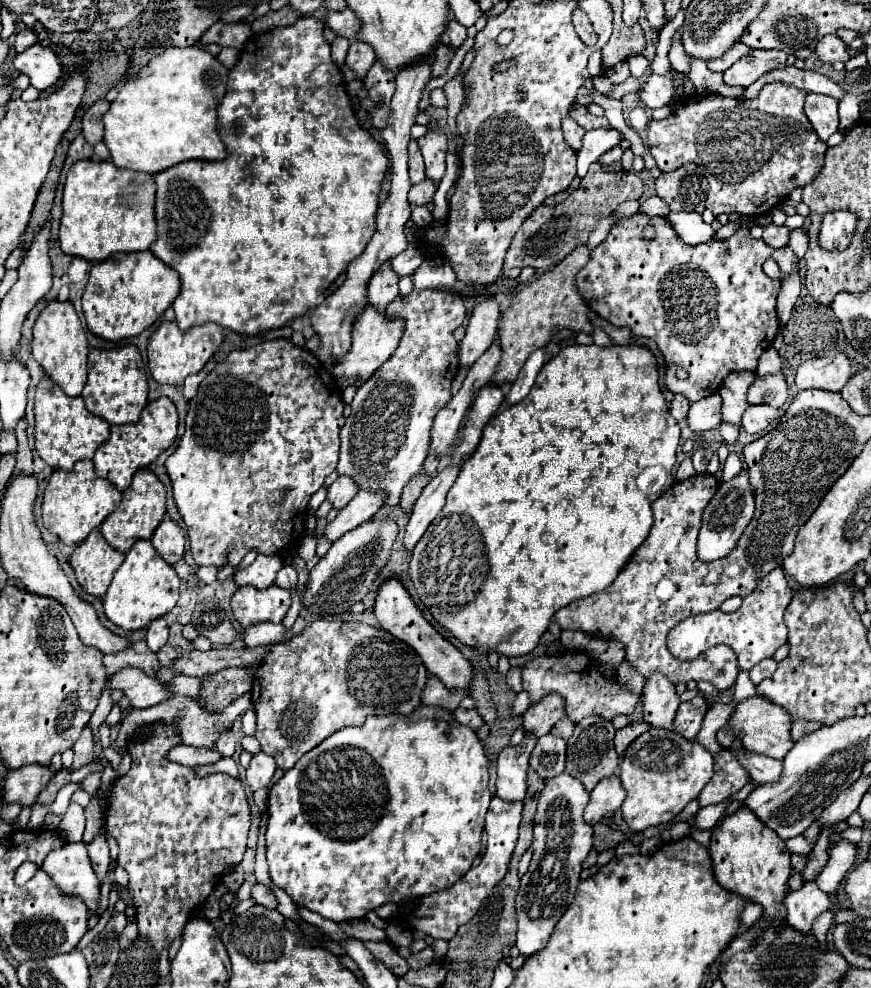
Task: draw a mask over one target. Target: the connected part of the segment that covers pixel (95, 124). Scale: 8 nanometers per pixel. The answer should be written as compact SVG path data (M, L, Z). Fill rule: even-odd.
M100 99L92 107L88 107L88 111L82 117L82 135L90 145L94 145L102 139L104 127L102 127L100 119L108 111L108 107L110 107L110 103L106 99Z

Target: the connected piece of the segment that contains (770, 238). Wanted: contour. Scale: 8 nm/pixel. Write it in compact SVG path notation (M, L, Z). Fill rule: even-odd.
M766 225L764 227L764 235L762 239L770 245L770 247L784 247L788 245L788 227L786 225Z

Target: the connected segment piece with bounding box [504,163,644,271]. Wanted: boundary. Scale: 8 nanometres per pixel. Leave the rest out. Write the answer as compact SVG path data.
M592 163L586 177L580 181L578 189L574 189L566 201L558 205L540 205L518 229L514 235L510 249L506 253L504 269L510 267L534 267L534 269L550 269L558 265L576 245L586 243L590 231L596 227L598 219L606 219L616 207L630 199L640 199L644 191L644 183L630 171L608 173L602 171L600 163Z

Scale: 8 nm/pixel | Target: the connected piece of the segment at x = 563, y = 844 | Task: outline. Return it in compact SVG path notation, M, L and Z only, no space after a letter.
M566 771L554 779L548 779L540 793L534 817L532 861L528 871L520 877L520 889L516 895L516 947L526 957L548 945L554 925L574 899L576 887L580 883L582 863L592 849L592 827L588 827L582 817L586 803L588 793L584 791L582 783Z

